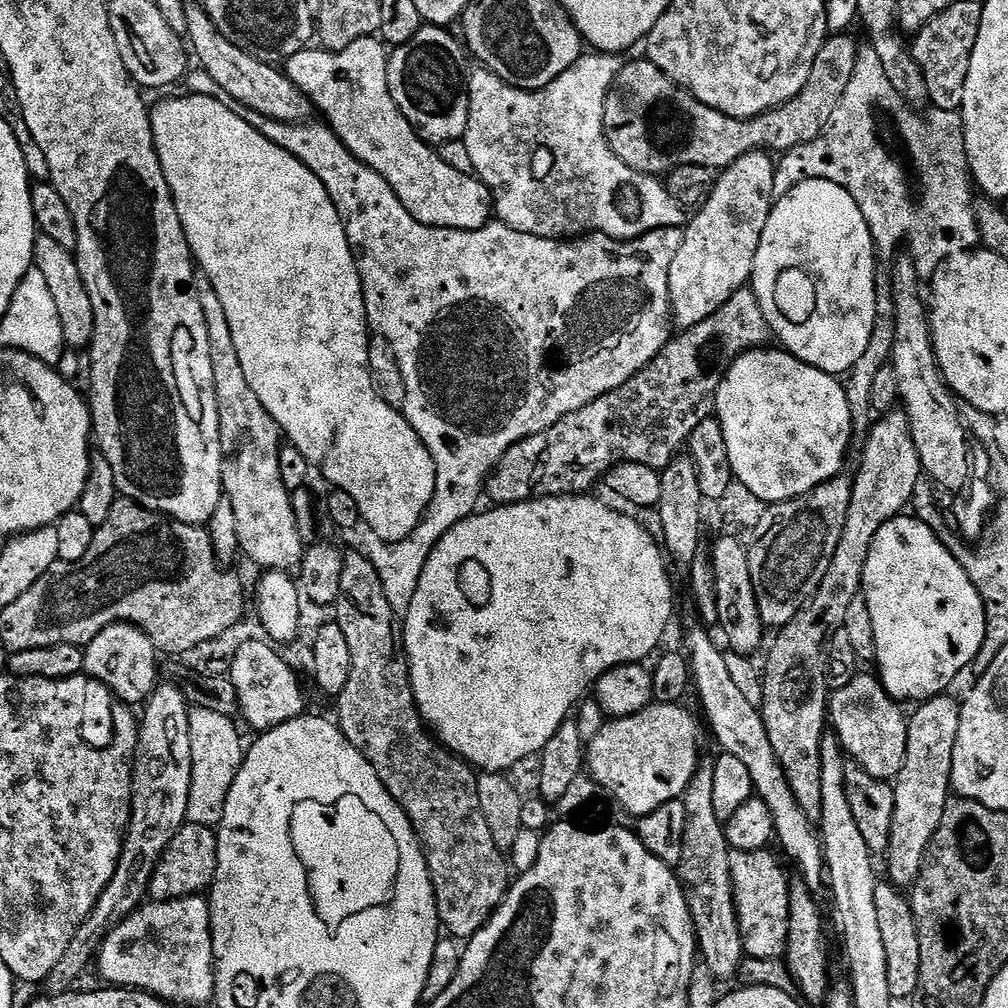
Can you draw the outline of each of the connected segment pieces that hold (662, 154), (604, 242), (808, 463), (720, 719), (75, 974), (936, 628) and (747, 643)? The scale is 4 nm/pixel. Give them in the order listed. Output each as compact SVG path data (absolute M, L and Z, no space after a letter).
M848 34L829 35L822 50L818 50L818 58L814 58L814 70L810 70L810 78L802 91L780 108L748 120L736 120L698 102L698 98L679 88L646 58L633 64L625 63L608 91L604 111L608 145L626 166L660 178L680 167L723 170L756 149L783 154L806 142L814 142L834 118L834 110L838 110L846 86L850 86L858 59L856 44L850 37Z
M202 70L189 71L186 76L187 84L187 91L191 95L213 96L234 114L238 114L238 118L250 122L250 126L254 126L254 130L258 130L266 138L270 138L270 142L282 146L282 150L294 154L294 158L298 158L307 168L314 170L314 174L318 174L318 178L326 186L338 214L344 220L348 241L356 254L362 286L368 287L368 312L372 312L372 317L368 319L368 327L375 335L384 336L392 344L394 354L400 363L402 378L406 382L406 402L402 414L408 419L410 426L414 426L418 438L422 438L422 442L430 450L436 467L436 493L433 494L432 501L428 503L426 518L420 521L420 525L412 531L411 536L407 536L397 543L386 544L383 541L375 541L373 543L374 550L369 551L368 554L369 560L382 578L382 586L386 590L386 598L390 602L390 606L396 613L403 614L408 611L410 602L418 590L420 575L430 558L432 548L455 524L462 522L477 511L476 503L479 502L480 496L482 500L488 474L495 468L497 460L504 455L504 452L510 446L517 444L519 440L525 440L534 434L546 431L562 418L566 418L568 414L582 410L582 406L586 406L607 392L612 392L615 388L627 384L647 364L652 363L656 359L656 355L668 345L674 335L670 268L675 255L678 254L679 247L683 245L685 229L683 227L659 228L653 232L647 232L644 236L639 236L636 240L615 240L599 234L589 234L570 240L551 240L550 238L538 238L534 234L522 234L499 222L489 222L485 228L480 228L477 232L454 230L453 228L432 228L429 224L418 222L418 218L414 218L410 214L410 210L406 210L406 206L402 206L402 202L398 198L398 194L394 194L390 182L386 182L386 178L382 178L382 174L378 174L370 166L363 164L357 156L352 156L348 152L348 147L333 134L327 124L323 122L283 124L274 118L258 114L258 110L247 108L238 98L234 98L234 94L228 94L226 90L222 90L222 86L218 86L218 82L214 82L214 78L210 78L210 74L206 74Z
M776 346L750 348L725 371L714 397L715 415L726 438L732 475L764 504L805 496L845 471L844 455L852 444L848 389L837 377L818 370Z
M692 632L688 636L690 651L690 667L694 677L694 688L700 691L700 700L712 726L716 740L727 755L738 758L746 765L750 774L755 795L762 801L772 815L774 836L780 844L796 859L803 874L802 880L814 894L826 886L826 865L822 841L818 835L817 825L804 813L800 800L796 797L797 789L788 780L774 746L770 742L770 734L764 725L764 718L759 707L752 705L752 700L740 689L738 681L732 677L728 669L728 660L720 653L720 648L704 632Z
M159 683L153 689L145 703L145 712L140 716L139 741L132 768L131 818L125 832L123 854L119 856L114 878L107 884L86 922L74 933L66 954L62 954L61 961L42 981L43 991L51 997L73 991L79 985L76 983L83 978L84 971L91 964L93 967L100 946L109 933L145 903L153 872L162 854L187 821L193 774L190 705L179 685L167 683Z
M901 514L895 516L874 538L874 542L868 551L868 564L864 568L864 583L862 585L862 604L863 607L870 610L870 622L874 622L874 638L876 639L876 659L875 663L880 664L878 679L888 691L888 695L897 702L904 700L916 700L923 702L932 699L933 696L939 696L947 693L948 688L956 680L956 675L967 666L971 660L975 661L984 649L984 640L988 636L988 613L984 610L984 600L980 597L980 592L974 586L974 582L966 574L964 567L956 560L955 554L944 545L936 536L936 529L929 524L917 518L915 515Z
M724 534L721 537L712 548L713 564L711 563L717 588L719 623L724 626L724 636L728 639L729 646L738 655L744 656L747 652L759 650L760 643L764 640L764 632L766 633L766 625L758 610L758 598L750 574L748 548L733 536Z

